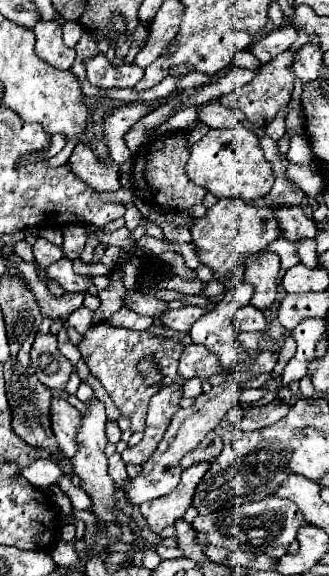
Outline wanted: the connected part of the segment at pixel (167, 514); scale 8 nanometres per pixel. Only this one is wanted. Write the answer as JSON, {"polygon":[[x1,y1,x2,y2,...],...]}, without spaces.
{"polygon":[[197,464,183,470,181,482,171,494,139,506,139,512,147,520,147,526,151,528,151,532,159,534,165,526,175,524,185,514,185,510,191,506,195,486,201,480,201,476,207,472,207,468,209,464]]}

